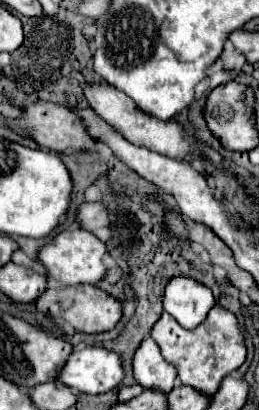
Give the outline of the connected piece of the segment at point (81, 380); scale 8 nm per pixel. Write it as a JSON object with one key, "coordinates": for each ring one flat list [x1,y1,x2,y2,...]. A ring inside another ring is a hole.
{"coordinates":[[88,346,70,356,58,380,84,394,104,394,122,384,122,362,122,356,114,350,104,346]]}

